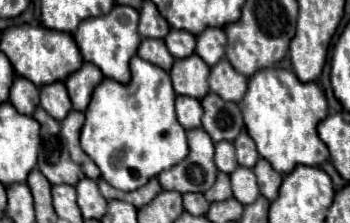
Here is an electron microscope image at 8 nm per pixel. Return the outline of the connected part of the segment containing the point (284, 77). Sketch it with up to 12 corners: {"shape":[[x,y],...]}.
{"shape":[[258,71],[240,101],[260,157],[318,167],[328,103],[316,83]]}

